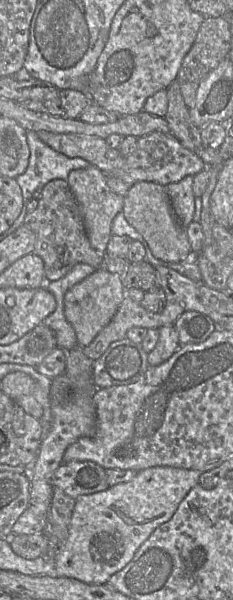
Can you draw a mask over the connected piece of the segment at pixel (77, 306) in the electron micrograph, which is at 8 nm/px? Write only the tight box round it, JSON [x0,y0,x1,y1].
[64,268,125,347]

